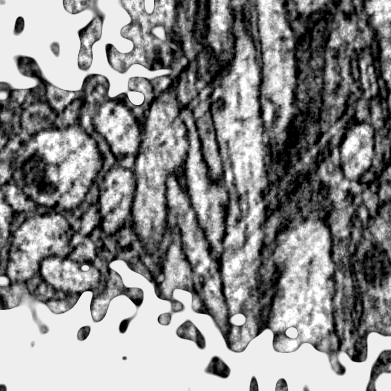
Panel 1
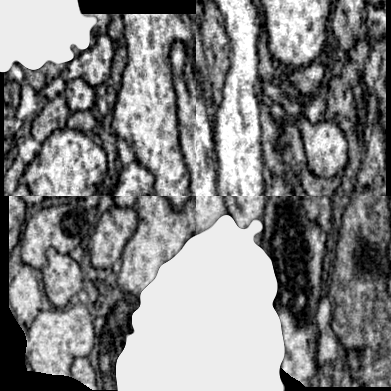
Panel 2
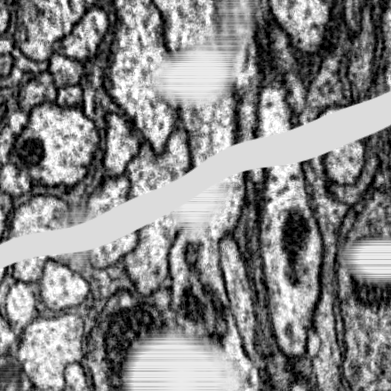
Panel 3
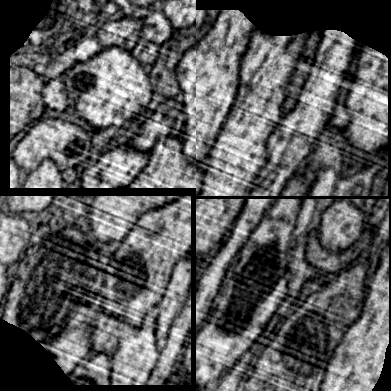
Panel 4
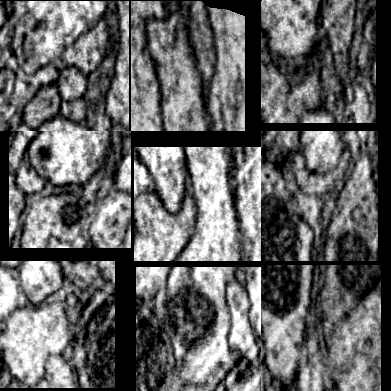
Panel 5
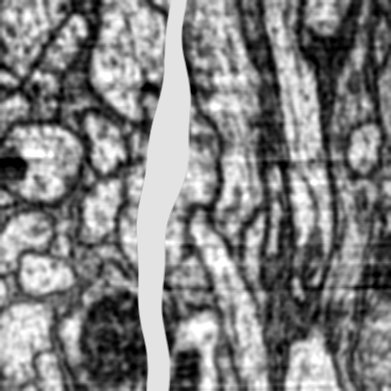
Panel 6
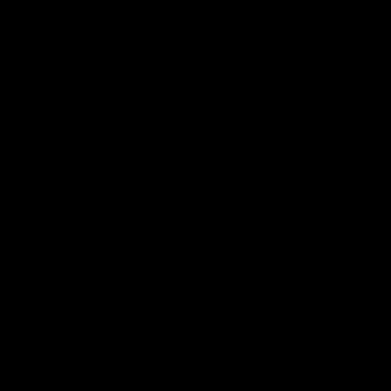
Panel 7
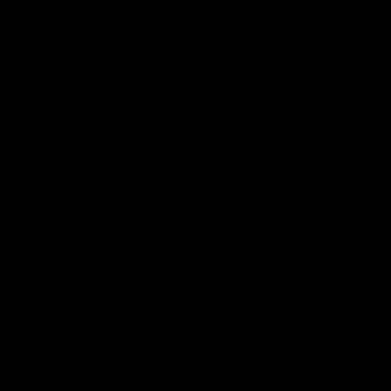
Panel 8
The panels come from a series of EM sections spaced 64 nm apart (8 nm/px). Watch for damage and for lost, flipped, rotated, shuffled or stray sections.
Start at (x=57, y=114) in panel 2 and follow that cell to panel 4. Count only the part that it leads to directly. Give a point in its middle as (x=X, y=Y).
(x=123, y=34)

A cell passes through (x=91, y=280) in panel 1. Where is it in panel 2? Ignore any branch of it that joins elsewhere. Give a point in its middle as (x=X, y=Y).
(x=62, y=278)

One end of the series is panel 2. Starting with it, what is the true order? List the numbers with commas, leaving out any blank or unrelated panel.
2, 5, 4, 3, 6, 1

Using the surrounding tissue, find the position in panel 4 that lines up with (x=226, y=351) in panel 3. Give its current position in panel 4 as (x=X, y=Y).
(x=141, y=321)

